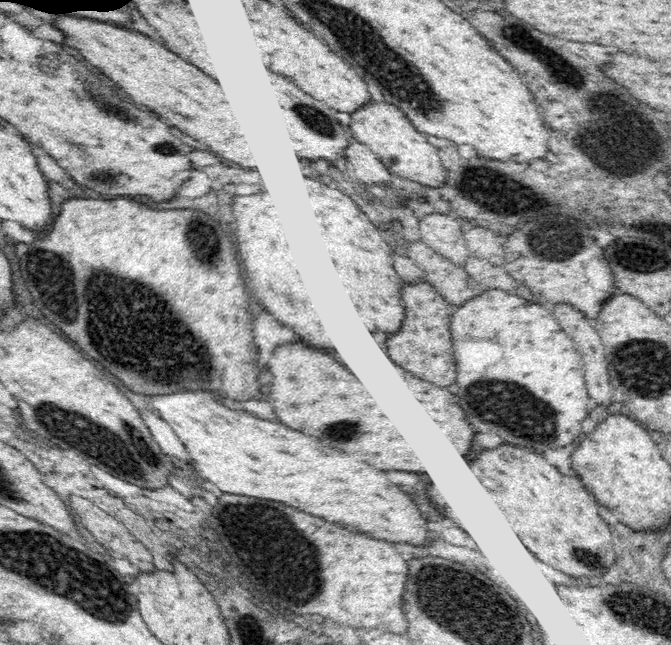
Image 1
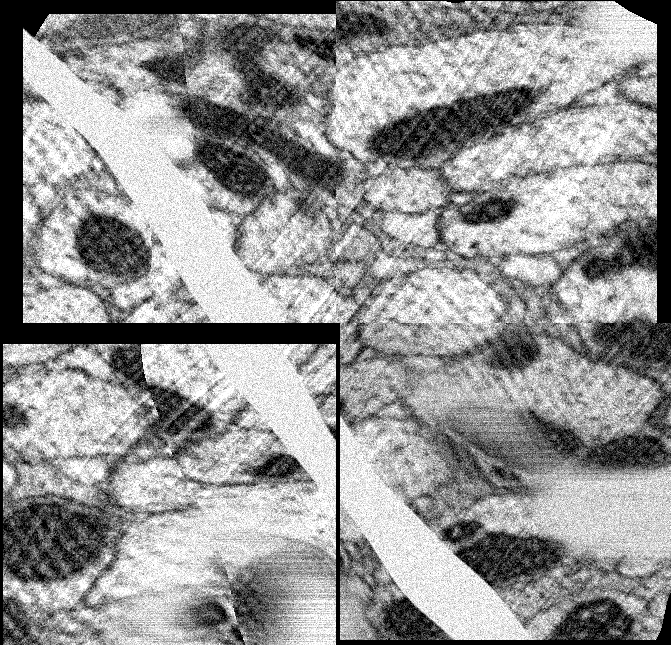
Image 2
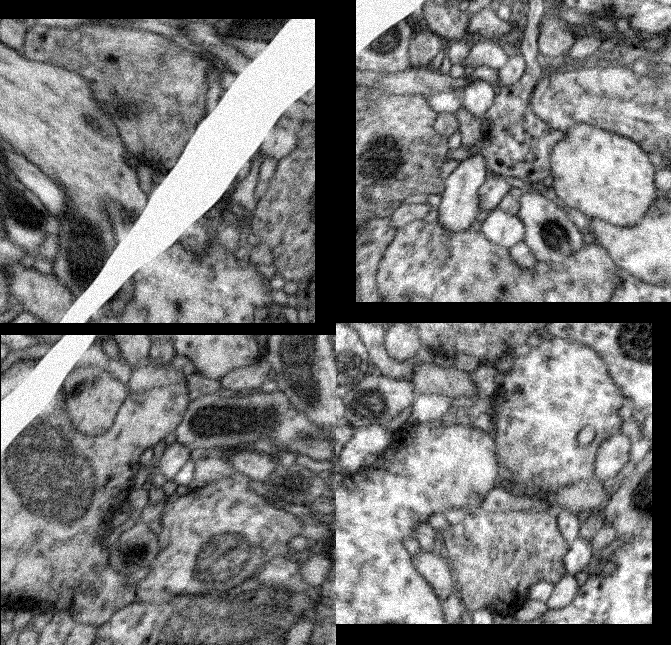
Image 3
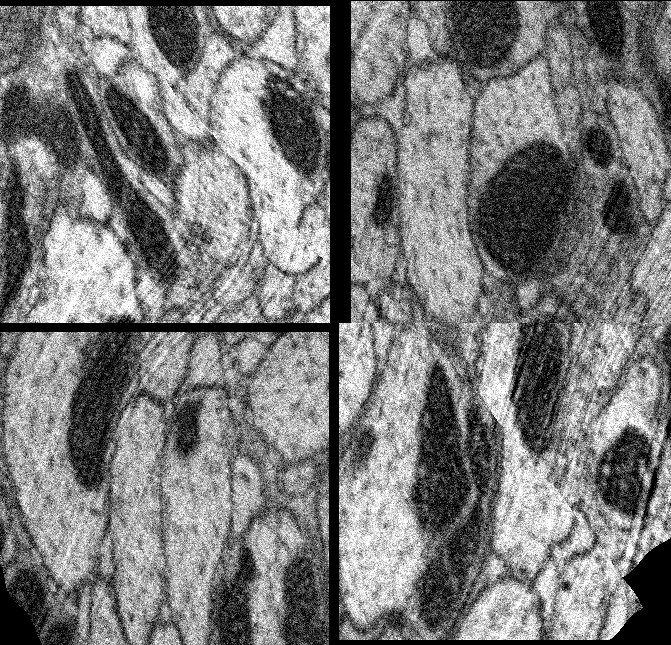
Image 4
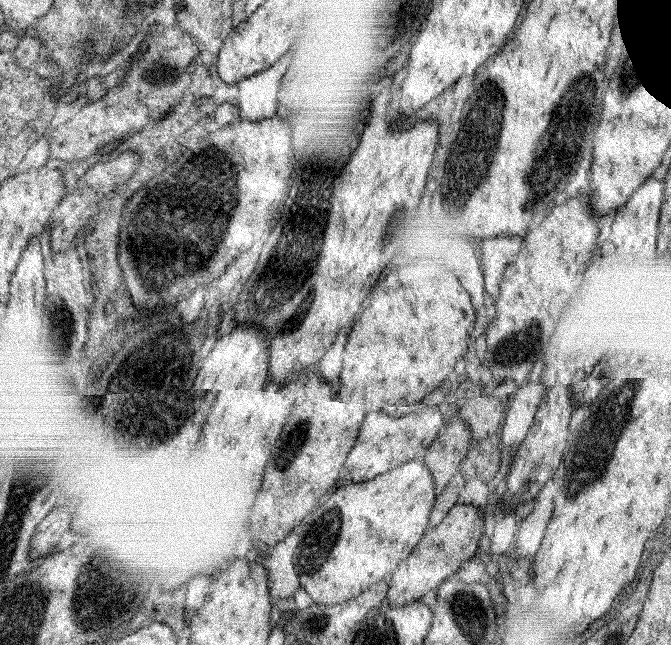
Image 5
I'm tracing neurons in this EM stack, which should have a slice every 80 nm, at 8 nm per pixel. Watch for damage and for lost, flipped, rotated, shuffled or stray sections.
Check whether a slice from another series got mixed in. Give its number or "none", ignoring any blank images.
3

